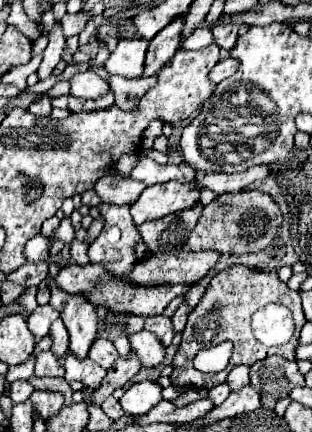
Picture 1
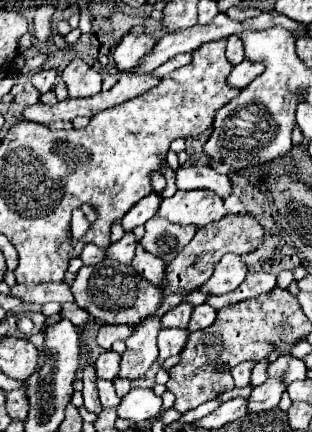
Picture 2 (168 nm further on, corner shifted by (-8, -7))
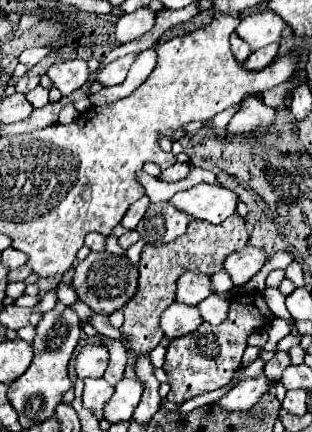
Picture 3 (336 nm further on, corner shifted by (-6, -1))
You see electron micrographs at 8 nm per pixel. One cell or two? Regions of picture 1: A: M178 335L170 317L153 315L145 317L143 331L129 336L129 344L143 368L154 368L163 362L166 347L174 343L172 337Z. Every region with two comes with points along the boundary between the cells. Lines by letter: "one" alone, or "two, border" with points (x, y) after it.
A: two, border (143, 330), (150, 331), (165, 347)

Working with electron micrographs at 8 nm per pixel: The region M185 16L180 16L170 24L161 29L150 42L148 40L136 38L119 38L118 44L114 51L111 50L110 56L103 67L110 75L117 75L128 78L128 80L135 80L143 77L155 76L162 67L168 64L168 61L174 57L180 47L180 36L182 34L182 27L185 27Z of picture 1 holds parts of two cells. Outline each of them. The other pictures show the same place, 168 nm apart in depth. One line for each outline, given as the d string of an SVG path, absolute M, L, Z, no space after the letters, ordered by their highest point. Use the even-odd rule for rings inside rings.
M185 16L174 19L150 40L144 60L143 77L155 76L178 52L182 27L185 27L184 19Z
M119 38L114 51L103 67L110 75L117 75L135 80L143 76L144 60L148 50L149 41L136 38Z

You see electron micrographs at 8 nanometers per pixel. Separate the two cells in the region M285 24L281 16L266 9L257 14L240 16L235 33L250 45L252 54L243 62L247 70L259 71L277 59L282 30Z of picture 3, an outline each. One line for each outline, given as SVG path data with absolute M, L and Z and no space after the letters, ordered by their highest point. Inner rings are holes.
M266 9L257 14L240 16L235 33L250 45L252 51L256 51L267 44L281 43L282 30L286 25L279 14Z
M280 43L267 44L263 48L259 48L256 51L252 51L252 54L248 56L248 59L243 62L243 65L247 70L259 71L269 66L272 61L277 59L277 54L280 49Z

